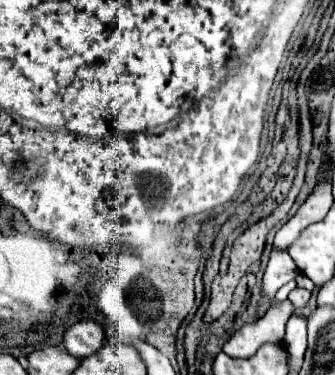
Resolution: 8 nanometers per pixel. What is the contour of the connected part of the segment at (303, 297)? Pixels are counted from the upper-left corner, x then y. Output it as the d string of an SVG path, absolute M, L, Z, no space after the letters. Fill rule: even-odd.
M295 288L291 294L289 294L289 300L293 302L293 306L295 308L303 308L307 302L309 302L309 292L307 290L303 290L303 288Z

